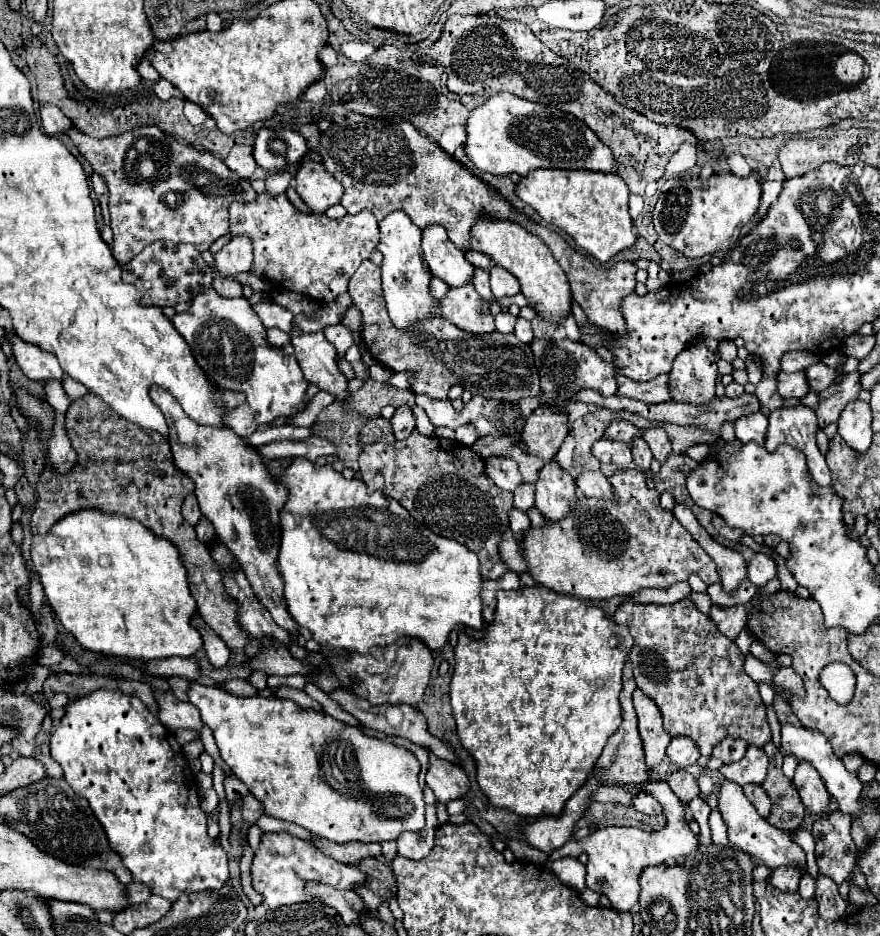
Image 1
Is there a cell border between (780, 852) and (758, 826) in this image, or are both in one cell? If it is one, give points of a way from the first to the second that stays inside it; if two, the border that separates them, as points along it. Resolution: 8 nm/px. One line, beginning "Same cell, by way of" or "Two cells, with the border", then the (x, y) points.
Same cell, by way of (779, 840)

